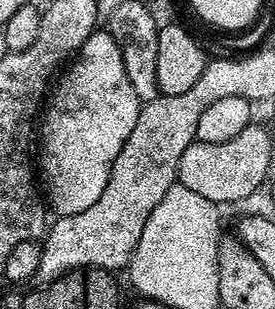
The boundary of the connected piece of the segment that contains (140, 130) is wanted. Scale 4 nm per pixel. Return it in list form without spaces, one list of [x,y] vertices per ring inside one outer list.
[[[215,56],[208,61],[197,84],[193,84],[189,92],[181,92],[181,96],[160,94],[152,102],[142,103],[137,124],[133,124],[133,132],[129,132],[129,140],[125,140],[125,148],[121,148],[117,160],[113,160],[105,192],[101,192],[101,197],[85,208],[85,212],[59,218],[59,230],[48,229],[41,242],[41,264],[34,281],[39,284],[52,282],[82,266],[112,272],[119,272],[122,266],[124,269],[137,248],[137,240],[141,240],[141,232],[145,232],[145,220],[153,216],[153,208],[161,204],[165,192],[176,185],[181,155],[195,141],[197,120],[201,120],[209,104],[222,99],[223,94],[219,94],[219,56]]]

